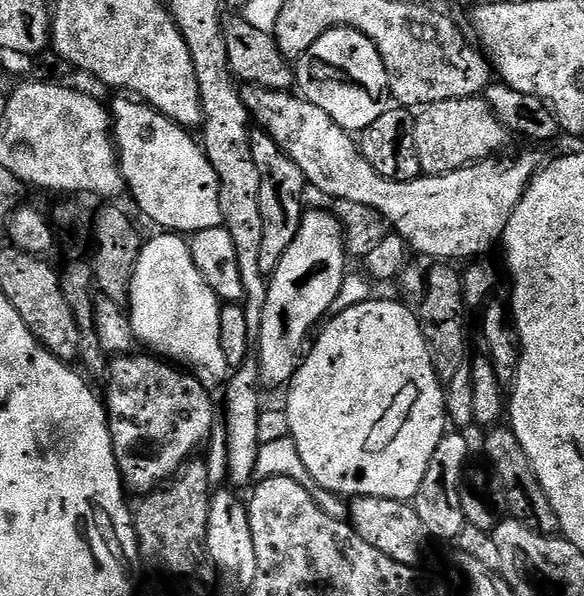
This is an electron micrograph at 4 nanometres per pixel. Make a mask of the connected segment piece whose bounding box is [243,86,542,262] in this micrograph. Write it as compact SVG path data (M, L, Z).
M248 86L243 89L244 104L247 106L251 119L256 120L257 125L262 126L263 131L268 135L273 136L278 142L278 146L283 152L287 152L290 158L294 158L294 162L298 162L298 170L302 170L305 181L309 185L312 184L320 192L325 192L326 195L332 196L333 201L345 200L346 202L362 202L362 206L370 206L370 210L374 210L379 216L383 216L385 221L390 225L391 231L403 238L405 245L413 253L422 255L432 255L436 262L457 262L456 260L464 260L463 262L472 262L477 258L487 257L488 251L492 248L492 243L499 241L504 235L506 226L508 225L508 219L514 214L514 210L518 206L518 202L524 197L524 189L532 183L533 176L536 175L538 169L541 167L542 159L536 152L524 152L521 156L516 156L513 160L500 160L501 158L489 158L487 160L480 161L479 164L471 164L466 166L462 170L454 170L450 174L442 174L441 176L425 176L421 174L416 180L412 181L396 181L389 180L383 177L382 174L378 174L378 171L374 170L374 167L370 166L370 162L363 156L360 145L354 139L353 133L348 132L342 126L338 126L330 118L330 114L326 114L326 110L322 110L318 106L314 106L309 100L305 100L303 95L295 94L291 91L286 92L270 92L267 88L258 88L255 86Z

